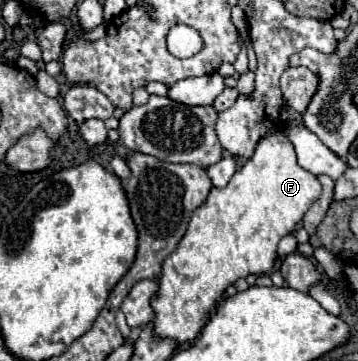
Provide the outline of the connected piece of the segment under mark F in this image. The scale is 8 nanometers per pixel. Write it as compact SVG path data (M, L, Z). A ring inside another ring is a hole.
M278 131L274 135L268 135L266 139L260 139L254 155L244 163L240 171L234 173L230 183L224 189L218 187L210 189L208 199L194 211L176 251L164 259L160 279L156 281L158 291L152 297L152 309L154 309L152 335L158 339L172 339L178 345L192 343L198 337L202 323L206 323L210 311L214 309L212 305L216 305L222 299L228 285L232 285L238 277L268 275L272 271L276 261L278 241L286 233L294 231L296 223L304 217L310 203L318 199L318 195L320 195L318 179L296 163L294 147L284 133Z

